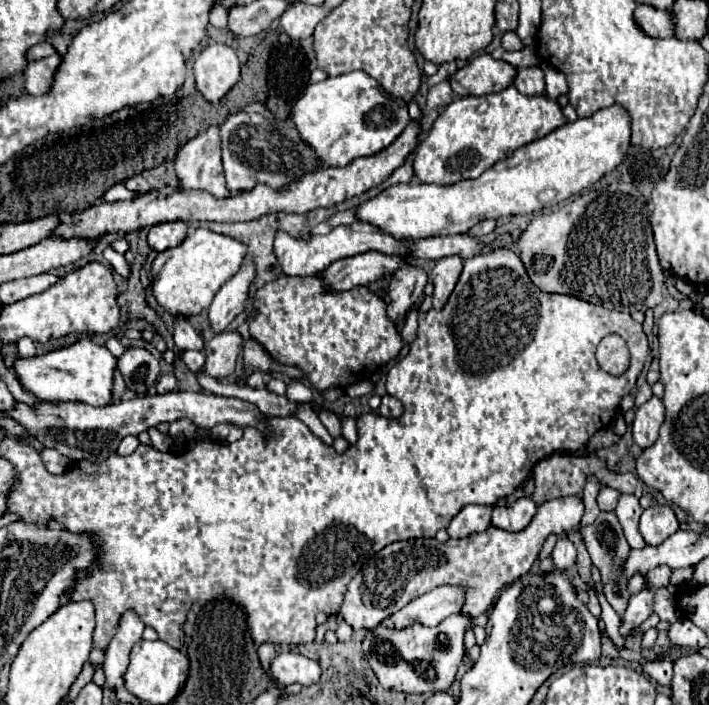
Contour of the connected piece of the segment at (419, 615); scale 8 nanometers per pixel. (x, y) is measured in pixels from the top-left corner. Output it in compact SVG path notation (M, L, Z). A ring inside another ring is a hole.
M438 586L430 594L424 594L422 598L410 602L406 610L392 614L388 620L384 620L384 624L394 628L406 628L408 624L418 620L424 626L438 626L448 616L462 614L464 596L464 586Z

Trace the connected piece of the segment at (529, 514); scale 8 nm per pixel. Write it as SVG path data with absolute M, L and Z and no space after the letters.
M522 498L508 506L496 506L492 510L492 524L508 532L520 532L532 522L534 516L536 504L532 502L532 498Z

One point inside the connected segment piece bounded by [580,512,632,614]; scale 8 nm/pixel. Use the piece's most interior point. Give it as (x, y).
(604, 540)

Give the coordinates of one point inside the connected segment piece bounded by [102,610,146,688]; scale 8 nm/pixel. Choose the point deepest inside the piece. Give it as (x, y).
(130, 629)

